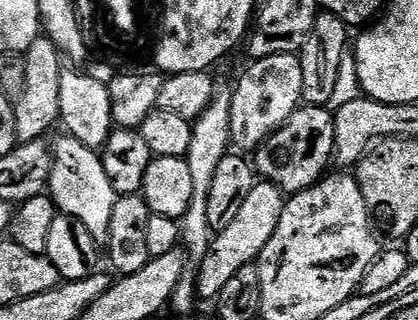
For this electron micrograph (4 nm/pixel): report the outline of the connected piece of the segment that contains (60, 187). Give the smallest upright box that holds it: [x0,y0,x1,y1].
[49,137,116,244]

